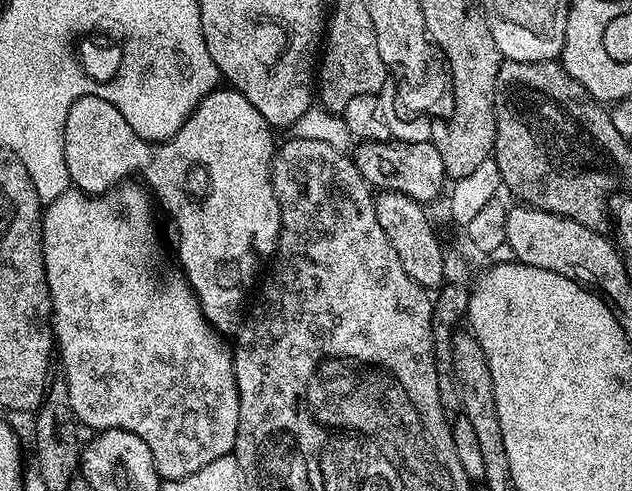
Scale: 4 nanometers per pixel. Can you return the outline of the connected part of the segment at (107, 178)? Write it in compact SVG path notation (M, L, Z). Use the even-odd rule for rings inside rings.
M218 87L213 93L202 98L198 103L198 107L194 107L194 111L188 116L186 123L182 123L182 127L178 132L176 132L169 141L159 143L142 140L134 131L134 127L130 127L130 123L126 123L122 111L118 111L118 107L114 107L114 103L108 102L105 97L87 93L85 97L80 97L73 103L70 107L70 111L66 115L64 154L66 155L68 180L82 193L103 195L105 193L111 193L121 183L135 178L132 177L135 173L141 173L145 181L143 181L143 184L151 190L154 197L154 192L156 192L157 198L155 197L155 200L158 202L158 205L158 200L160 200L160 205L164 208L165 215L172 220L172 229L176 232L176 257L180 260L181 267L184 268L182 273L187 280L188 286L196 292L196 297L200 300L200 306L204 312L205 319L208 320L209 325L211 325L218 334L226 335L226 333L229 333L229 335L232 335L239 330L246 316L246 306L249 304L250 294L253 292L254 286L257 284L266 262L275 254L276 244L280 238L280 208L278 207L278 199L274 195L274 187L272 186L272 154L274 152L272 133L274 133L273 126L269 125L266 119L262 119L258 107L254 107L254 103L250 103L250 99L246 99L246 95L242 95L239 91L231 87ZM176 173L180 176L180 189L184 193L175 193L175 191L172 190L176 185Z

